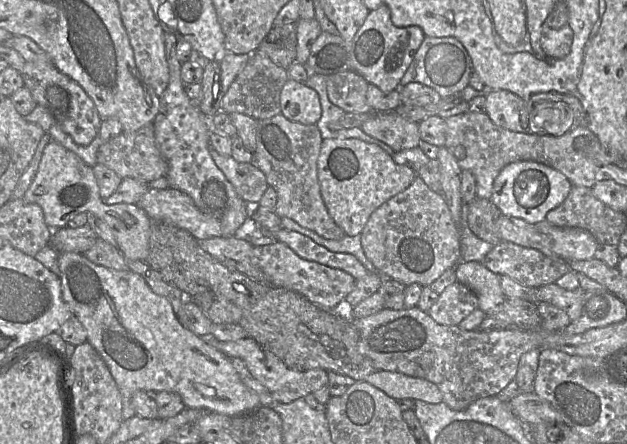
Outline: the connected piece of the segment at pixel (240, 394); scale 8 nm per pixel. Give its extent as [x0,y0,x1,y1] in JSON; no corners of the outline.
[58,252,261,420]

